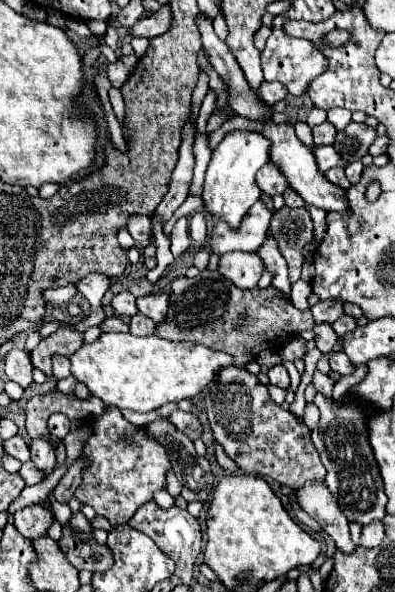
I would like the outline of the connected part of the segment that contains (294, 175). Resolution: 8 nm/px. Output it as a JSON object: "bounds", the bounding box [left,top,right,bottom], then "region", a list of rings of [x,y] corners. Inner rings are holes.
{"bounds":[263,124,349,214],"region":[[[267,124],[263,128],[263,134],[271,140],[271,162],[281,168],[285,174],[289,186],[297,190],[297,194],[311,206],[317,206],[325,212],[339,212],[339,214],[349,214],[349,202],[347,202],[347,190],[341,186],[333,186],[323,172],[319,172],[319,166],[315,162],[315,156],[311,150],[307,150],[299,138],[295,136],[293,126],[289,124]]]}

